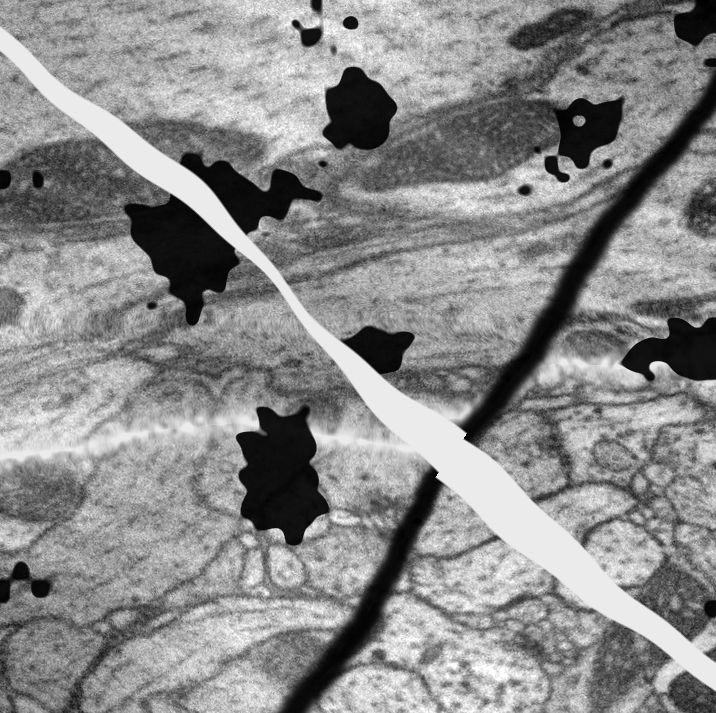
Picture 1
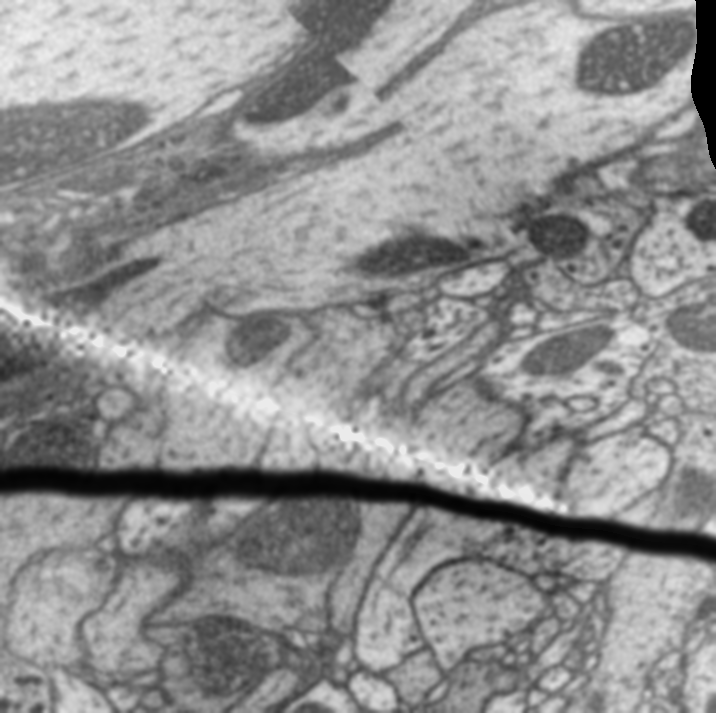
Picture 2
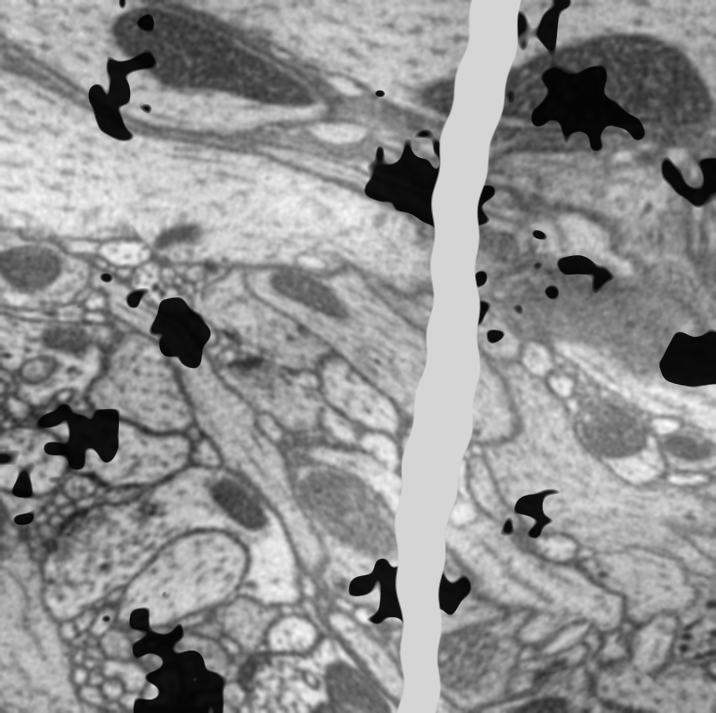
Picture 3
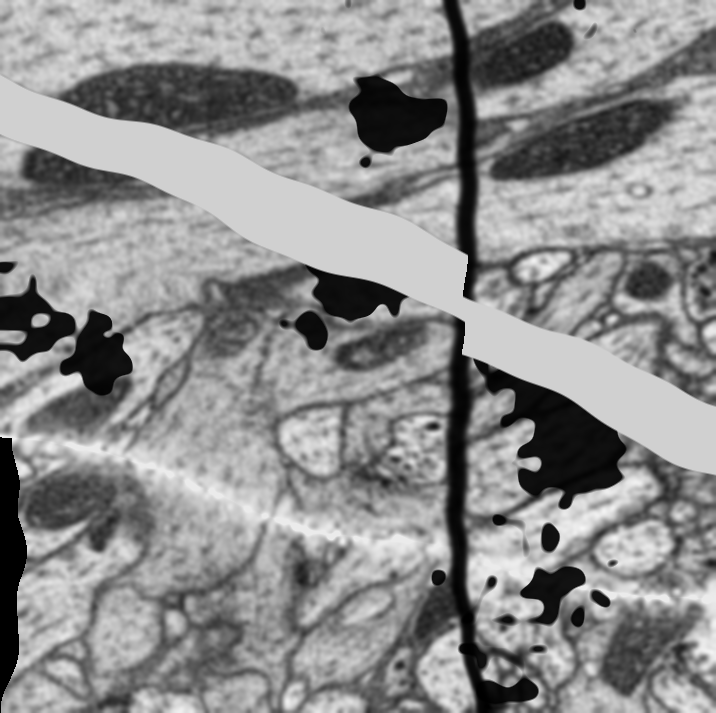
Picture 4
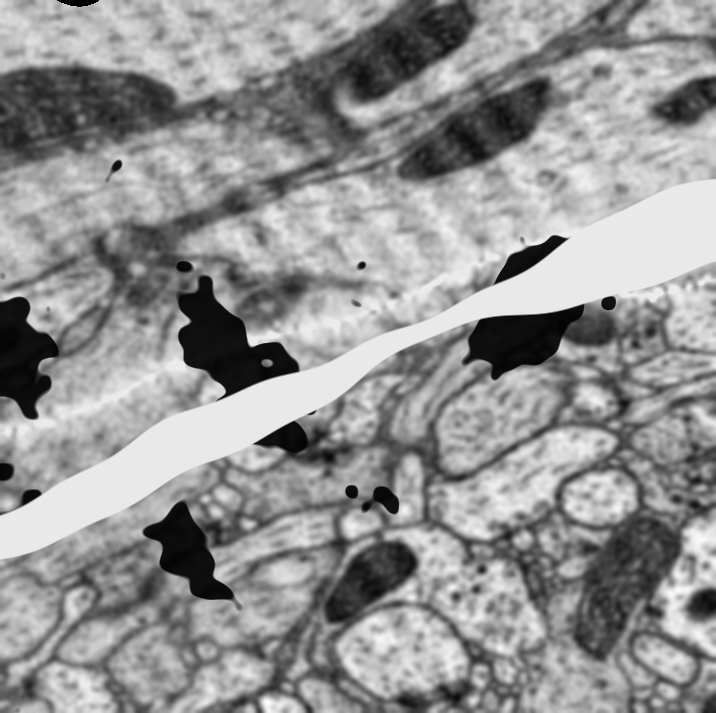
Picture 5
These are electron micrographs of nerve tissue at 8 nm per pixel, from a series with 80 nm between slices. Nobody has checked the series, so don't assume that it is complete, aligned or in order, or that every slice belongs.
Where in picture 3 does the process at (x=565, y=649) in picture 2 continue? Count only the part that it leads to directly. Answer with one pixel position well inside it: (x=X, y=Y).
(x=135, y=678)

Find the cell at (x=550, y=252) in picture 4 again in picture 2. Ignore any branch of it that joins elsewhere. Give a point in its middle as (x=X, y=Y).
(x=473, y=282)

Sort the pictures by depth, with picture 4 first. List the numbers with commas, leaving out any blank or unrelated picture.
4, 5, 1, 3, 2

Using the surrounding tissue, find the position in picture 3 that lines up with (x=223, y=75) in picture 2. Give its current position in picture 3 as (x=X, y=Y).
(x=357, y=67)

